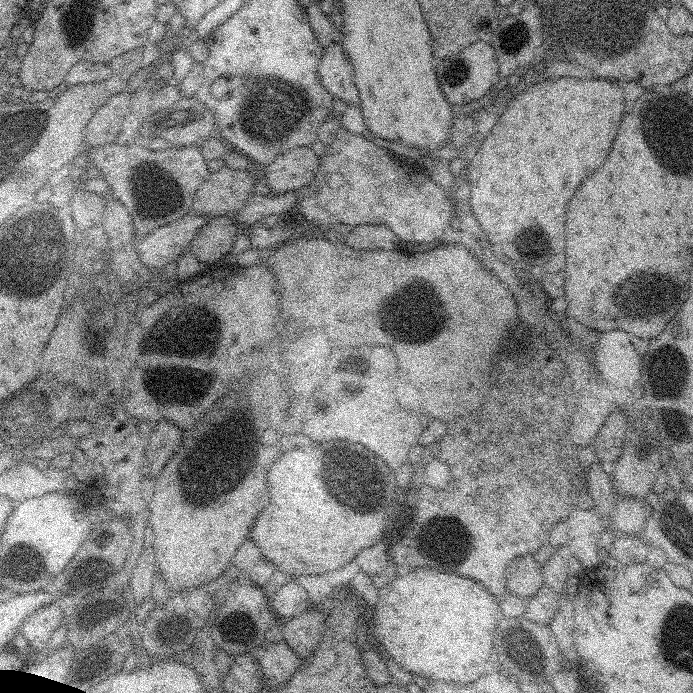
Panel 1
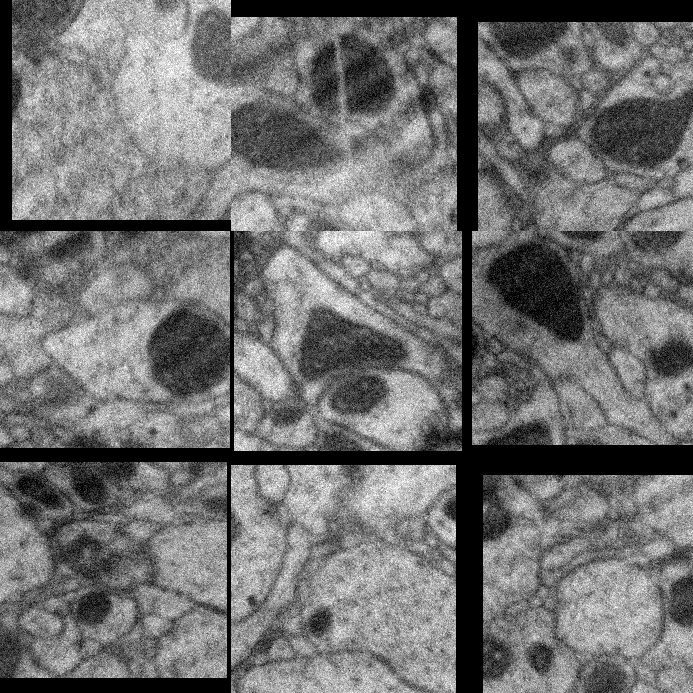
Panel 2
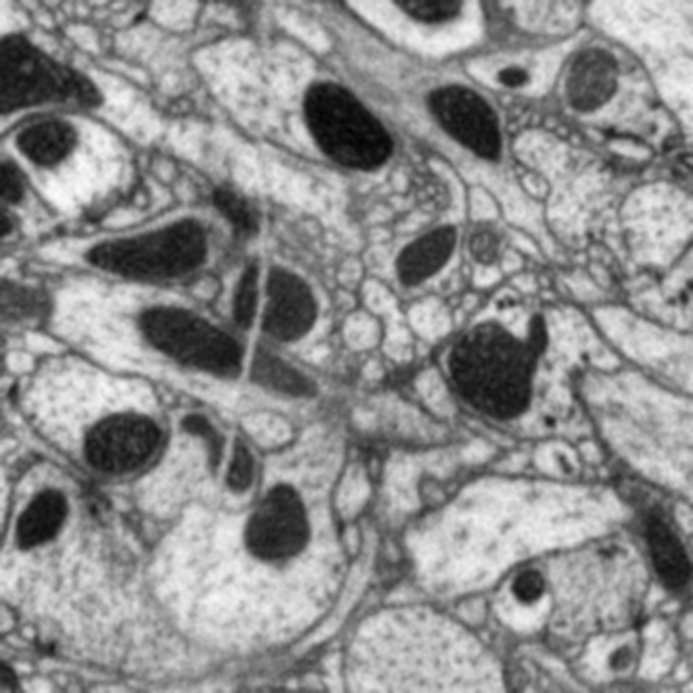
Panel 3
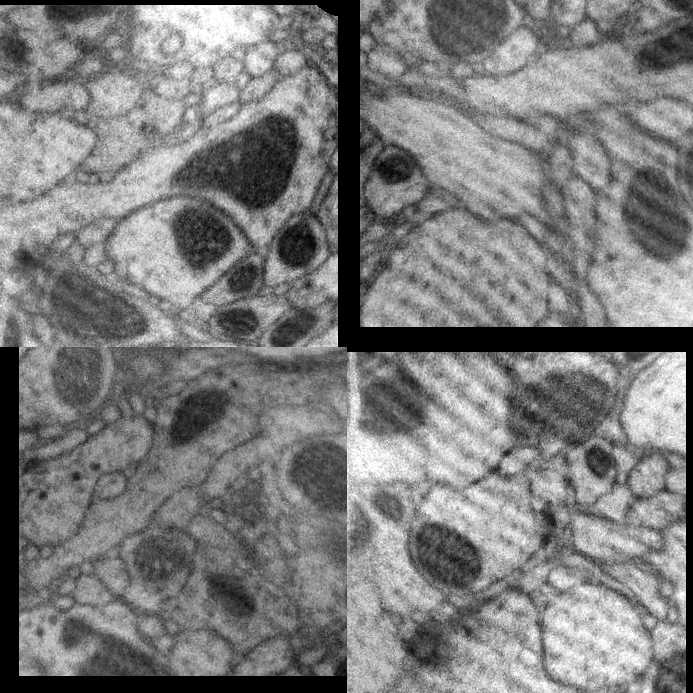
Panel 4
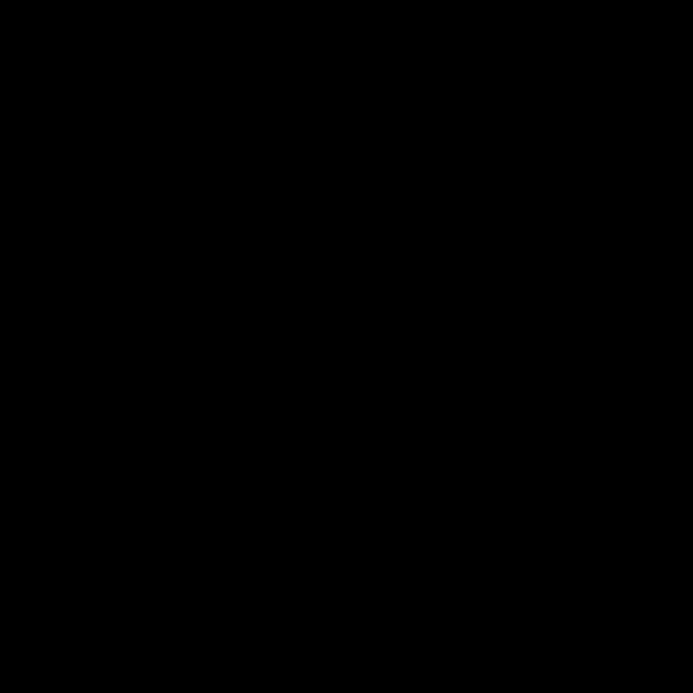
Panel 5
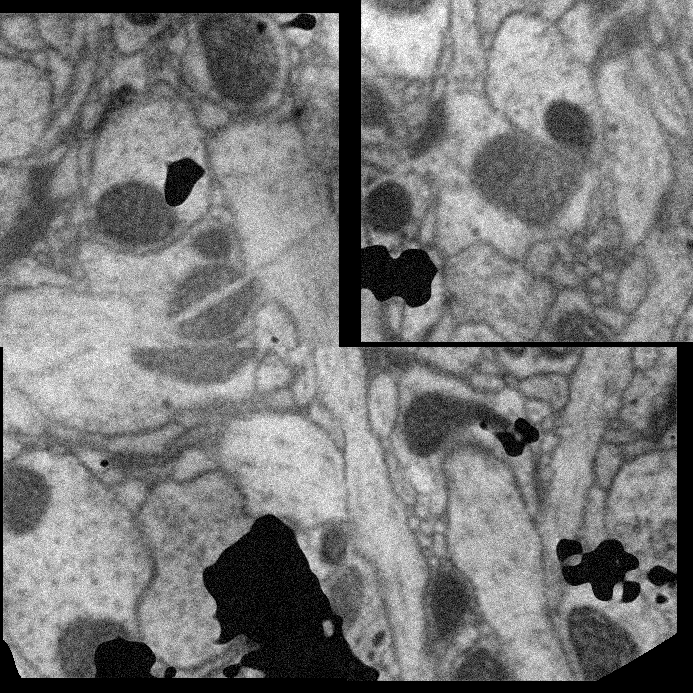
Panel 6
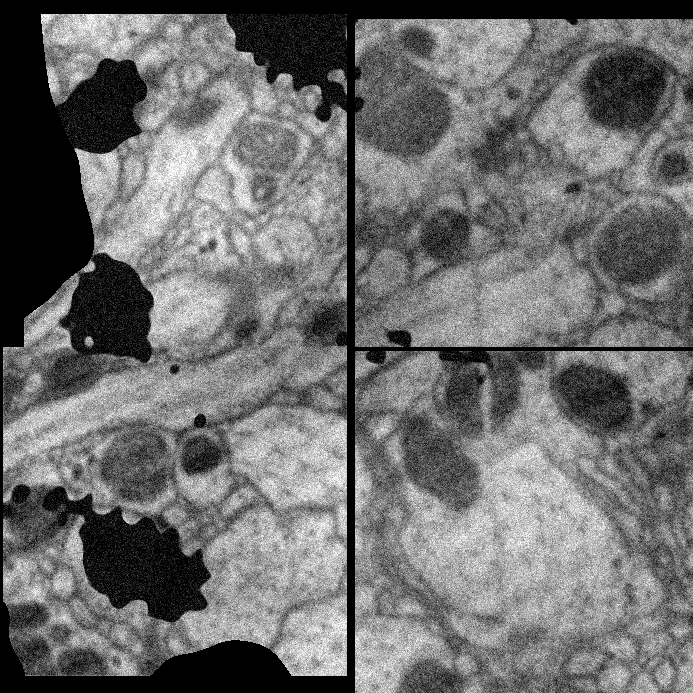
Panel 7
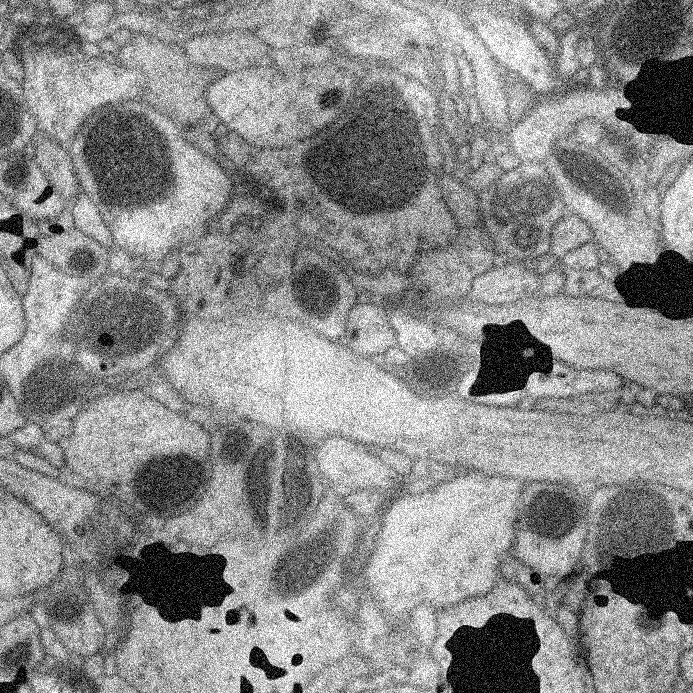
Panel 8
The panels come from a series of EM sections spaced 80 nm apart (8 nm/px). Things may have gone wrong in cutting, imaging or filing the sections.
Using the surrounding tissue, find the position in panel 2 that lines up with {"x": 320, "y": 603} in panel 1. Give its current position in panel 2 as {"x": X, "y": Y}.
{"x": 612, "y": 511}

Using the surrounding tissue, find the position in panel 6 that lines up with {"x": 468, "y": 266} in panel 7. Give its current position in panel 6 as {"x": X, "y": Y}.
{"x": 329, "y": 226}

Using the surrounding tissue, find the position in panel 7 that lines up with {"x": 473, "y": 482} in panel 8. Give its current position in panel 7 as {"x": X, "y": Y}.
{"x": 274, "y": 417}

